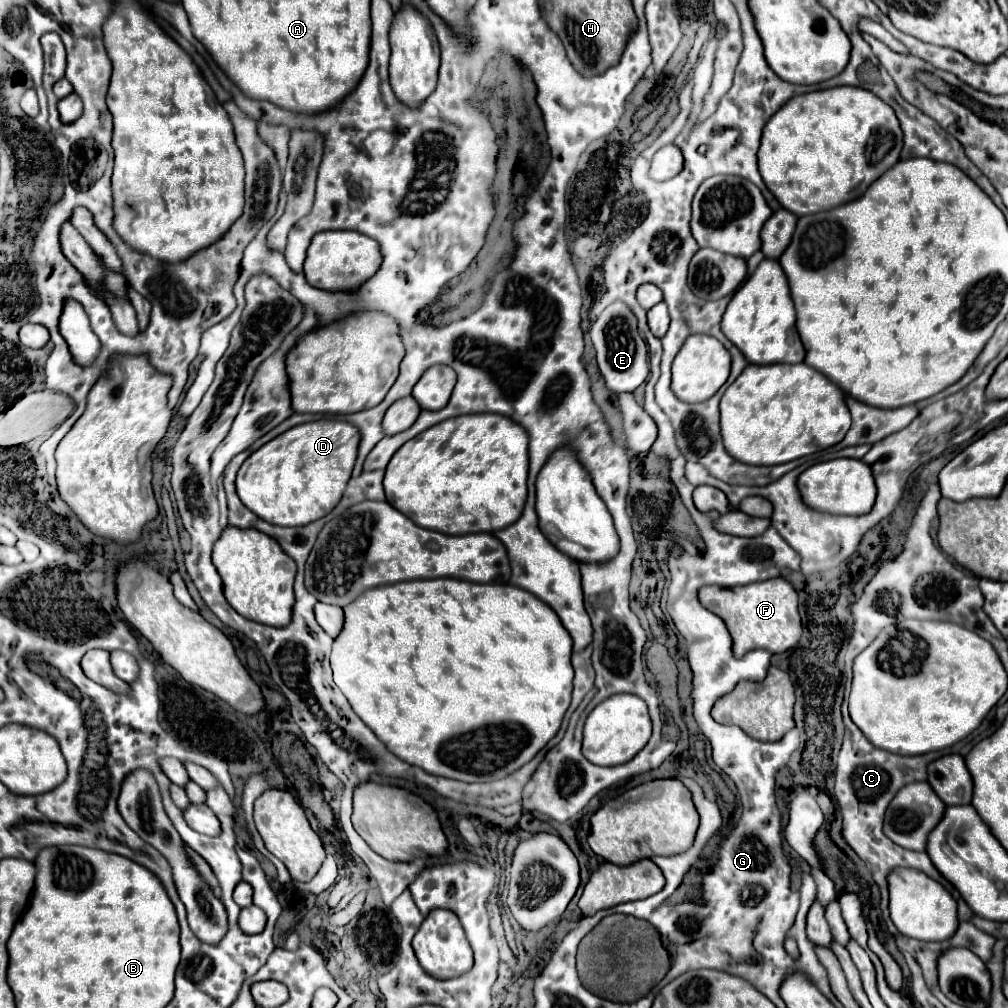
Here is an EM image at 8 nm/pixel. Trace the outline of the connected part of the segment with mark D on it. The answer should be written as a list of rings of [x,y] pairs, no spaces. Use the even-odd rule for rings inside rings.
[[[322,418],[290,428],[244,460],[236,476],[238,496],[254,514],[270,524],[310,524],[330,514],[340,502],[356,462],[358,444],[358,428],[342,420]]]

